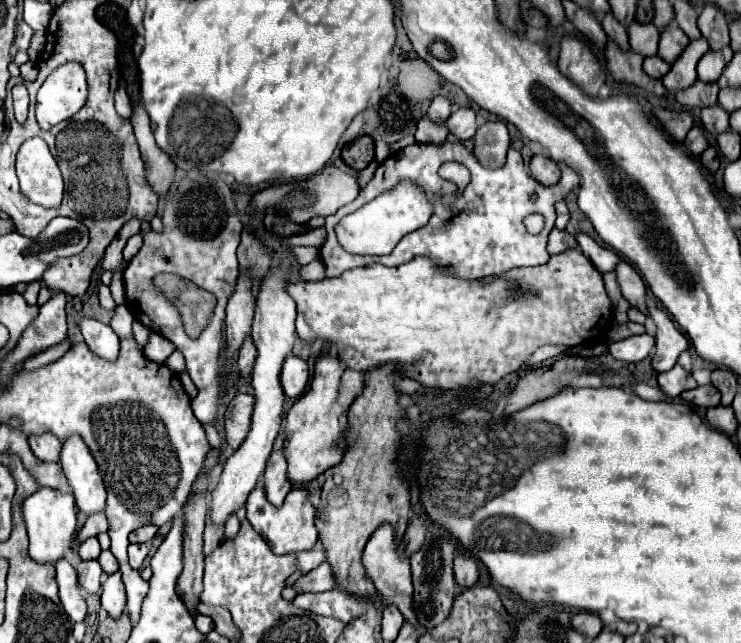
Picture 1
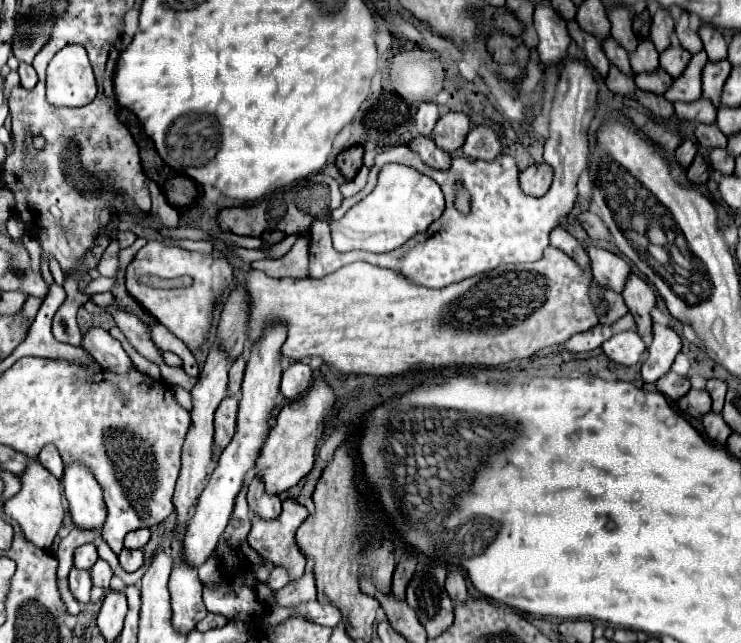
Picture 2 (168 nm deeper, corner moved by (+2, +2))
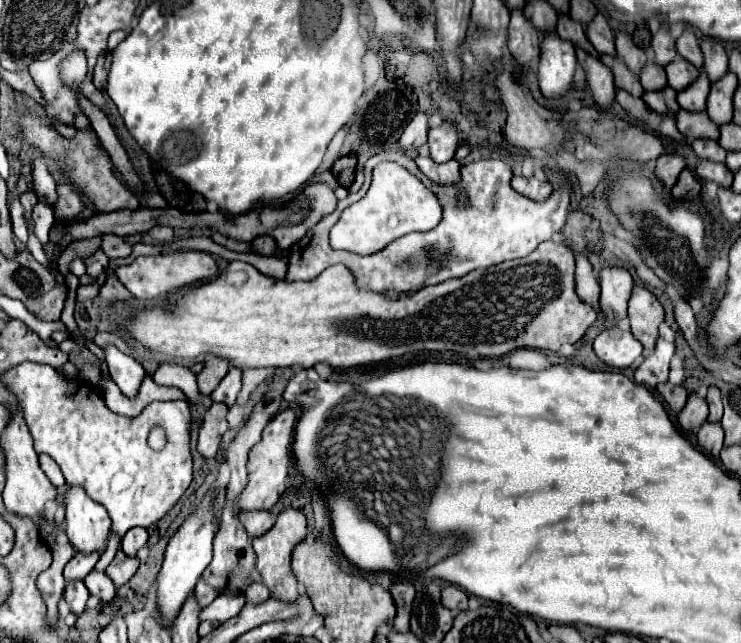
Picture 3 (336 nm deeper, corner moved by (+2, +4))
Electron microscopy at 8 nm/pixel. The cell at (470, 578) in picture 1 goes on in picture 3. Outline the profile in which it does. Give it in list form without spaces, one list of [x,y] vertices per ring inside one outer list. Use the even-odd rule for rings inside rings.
[[[446,584],[442,588],[442,604],[446,608],[450,608],[452,612],[460,612],[460,610],[466,610],[468,608],[468,594],[454,586],[454,584]]]

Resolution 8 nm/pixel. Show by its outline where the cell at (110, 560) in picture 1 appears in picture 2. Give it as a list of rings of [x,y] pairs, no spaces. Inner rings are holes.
[[[98,560],[98,562],[96,562],[92,568],[90,568],[90,576],[92,576],[92,584],[94,584],[94,586],[108,588],[110,578],[112,578],[112,570],[110,570],[108,562]]]

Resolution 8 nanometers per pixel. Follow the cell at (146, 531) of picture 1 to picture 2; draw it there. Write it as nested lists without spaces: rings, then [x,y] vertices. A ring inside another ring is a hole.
[[[142,528],[142,530],[136,530],[136,532],[128,534],[124,546],[130,548],[130,550],[134,550],[134,548],[142,548],[148,540],[150,540],[150,530],[148,528]]]

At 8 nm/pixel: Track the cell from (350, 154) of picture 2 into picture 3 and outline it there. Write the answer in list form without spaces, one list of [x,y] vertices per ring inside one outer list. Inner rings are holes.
[[[346,154],[346,156],[338,158],[332,166],[332,174],[336,176],[338,184],[344,188],[352,186],[354,172],[356,172],[356,154]]]

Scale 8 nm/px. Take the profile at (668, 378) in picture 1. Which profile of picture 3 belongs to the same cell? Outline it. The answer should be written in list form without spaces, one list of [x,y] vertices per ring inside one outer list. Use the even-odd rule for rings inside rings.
[[[664,382],[664,384],[658,384],[656,390],[660,392],[660,396],[666,400],[666,404],[674,410],[674,412],[680,412],[686,404],[686,398],[688,398],[688,392],[684,386],[676,386],[676,384],[670,384],[670,382]]]

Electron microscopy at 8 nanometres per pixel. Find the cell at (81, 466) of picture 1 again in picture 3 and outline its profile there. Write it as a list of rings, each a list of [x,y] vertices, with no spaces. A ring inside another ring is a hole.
[[[68,486],[64,496],[66,534],[78,552],[104,552],[110,532],[110,516],[102,504],[88,498],[84,488]]]

